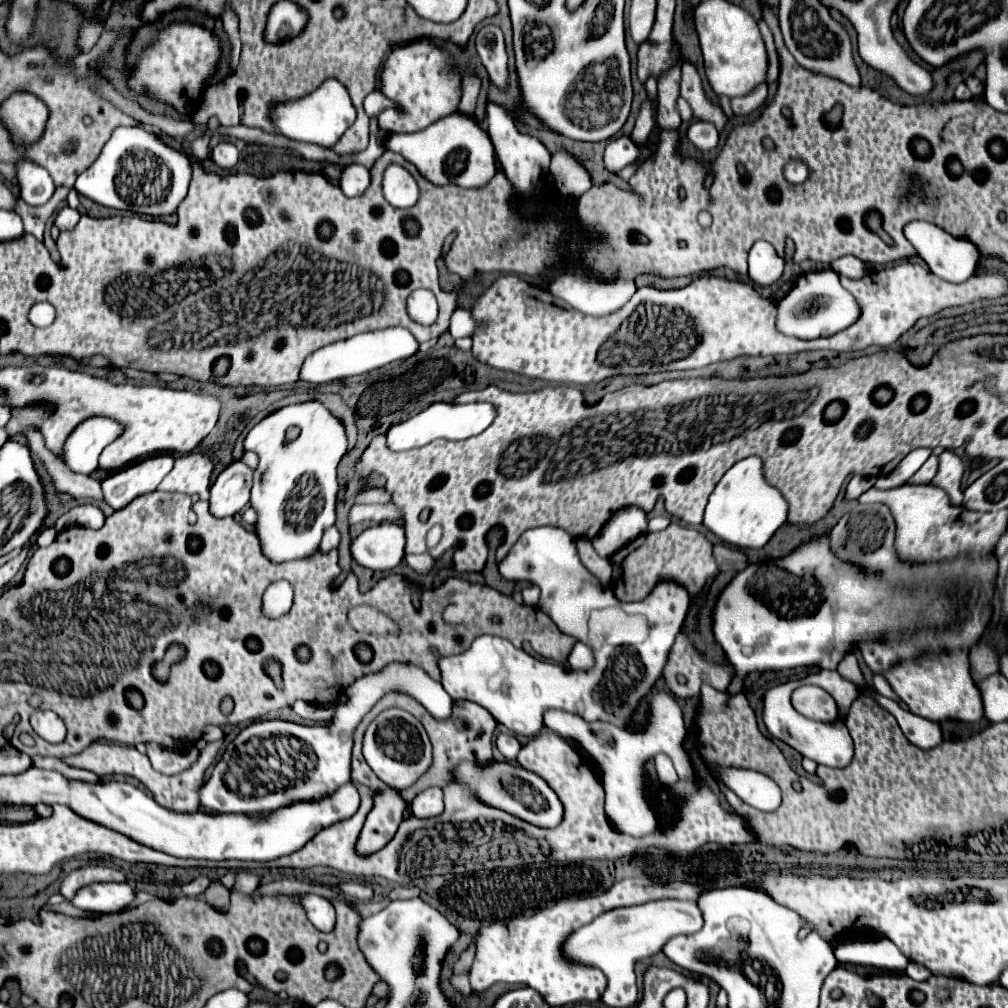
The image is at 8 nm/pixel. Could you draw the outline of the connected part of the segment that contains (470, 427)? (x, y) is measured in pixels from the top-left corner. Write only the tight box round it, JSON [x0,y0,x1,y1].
[386,403,496,451]

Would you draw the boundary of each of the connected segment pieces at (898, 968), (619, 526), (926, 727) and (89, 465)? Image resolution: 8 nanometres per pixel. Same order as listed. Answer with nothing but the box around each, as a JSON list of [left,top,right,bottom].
[[848,939,908,973],[592,507,648,558],[868,687,942,749],[64,419,122,475]]

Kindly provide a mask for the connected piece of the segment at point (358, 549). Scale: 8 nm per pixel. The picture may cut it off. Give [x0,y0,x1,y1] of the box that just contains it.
[350,523,406,571]

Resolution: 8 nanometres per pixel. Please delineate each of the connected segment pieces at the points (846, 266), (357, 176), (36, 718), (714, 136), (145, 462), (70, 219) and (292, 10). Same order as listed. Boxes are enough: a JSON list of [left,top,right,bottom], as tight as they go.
[[832,255,866,279],[340,164,370,197],[30,711,66,743],[688,120,719,149],[100,453,172,511],[54,207,80,231],[266,1,306,43]]

